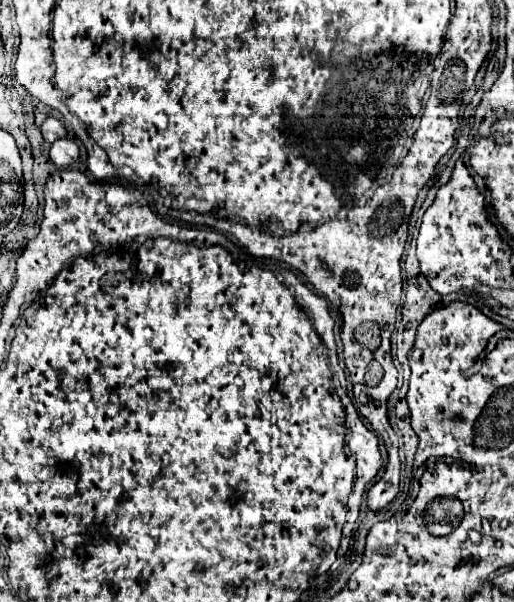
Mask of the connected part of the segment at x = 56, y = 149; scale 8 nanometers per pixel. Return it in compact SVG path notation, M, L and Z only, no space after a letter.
M59 139L51 145L49 155L59 169L73 169L79 161L79 147L71 139Z

